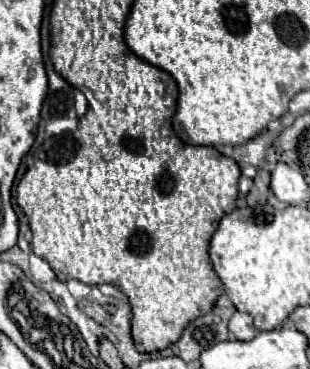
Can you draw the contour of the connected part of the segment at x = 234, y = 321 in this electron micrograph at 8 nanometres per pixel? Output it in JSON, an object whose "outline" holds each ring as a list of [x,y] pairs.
{"outline":[[[235,313],[229,321],[229,331],[233,333],[235,339],[239,341],[251,341],[259,331],[253,325],[253,317],[249,313]]]}

